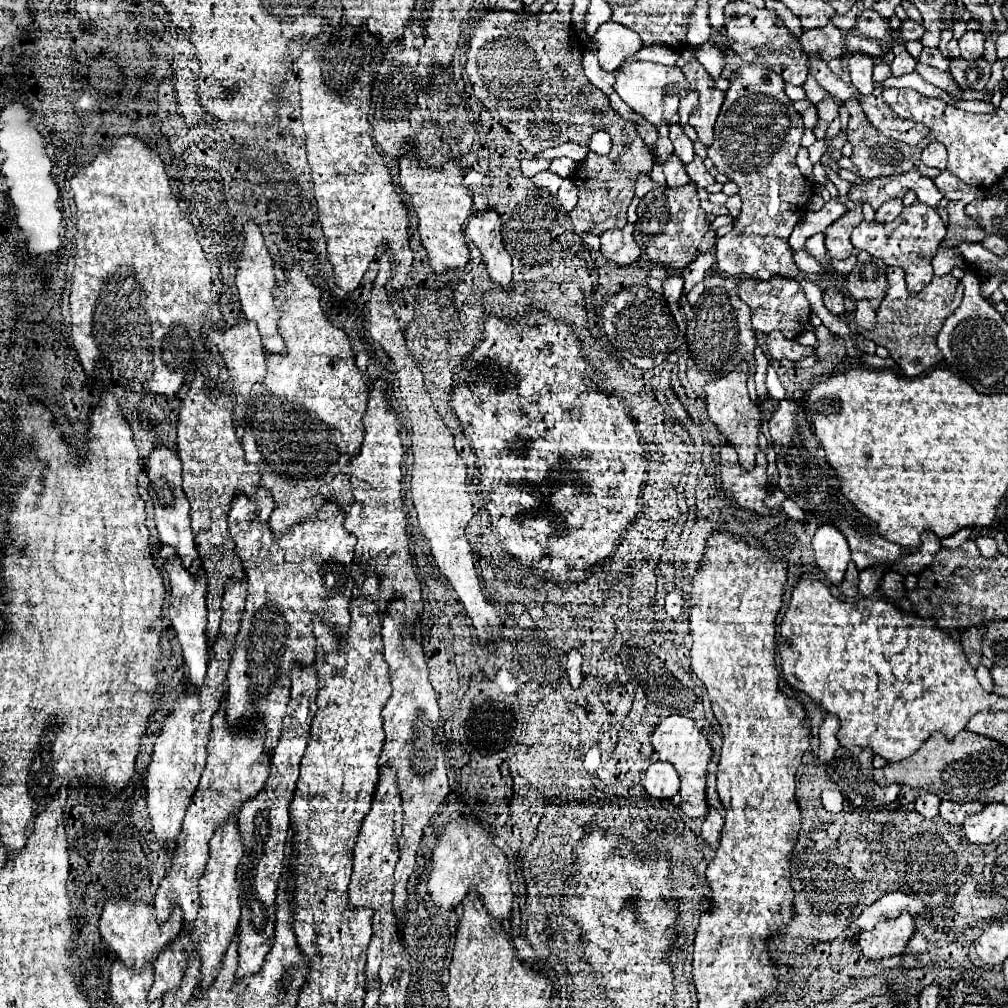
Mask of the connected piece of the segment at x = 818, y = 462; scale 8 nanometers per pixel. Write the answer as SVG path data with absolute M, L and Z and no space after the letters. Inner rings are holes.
M792 398L780 400L772 420L768 422L768 428L770 428L772 446L776 450L776 458L788 458L788 462L784 462L786 464L784 470L780 470L780 482L778 482L780 490L788 498L792 498L804 512L816 516L822 522L836 526L846 536L846 540L850 544L852 560L858 570L864 570L872 564L892 566L892 562L896 562L902 554L908 552L902 546L882 538L878 534L878 530L872 526L872 522L866 516L862 516L854 508L854 504L840 492L840 480L834 474L834 470L828 468L826 454L820 448L820 444L816 442L812 424L810 424L808 414L802 404L798 404ZM790 458L794 458L794 460L790 462Z

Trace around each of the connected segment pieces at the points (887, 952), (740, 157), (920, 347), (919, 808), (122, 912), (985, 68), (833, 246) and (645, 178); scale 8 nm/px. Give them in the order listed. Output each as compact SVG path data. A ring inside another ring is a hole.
M902 912L894 920L884 920L882 926L878 922L870 934L874 936L874 932L876 932L880 936L880 940L878 940L880 942L880 960L890 958L894 954L904 954L906 944L912 938L914 930L916 930L914 918L908 916L908 912Z
M764 64L738 68L730 82L732 86L714 126L714 144L708 148L708 158L740 186L742 212L734 220L732 232L716 240L716 272L756 280L770 280L772 276L796 278L800 270L792 258L788 236L812 196L812 182L796 166L804 122L796 116L784 92L784 80L768 72Z
M888 268L888 292L876 310L876 328L868 330L857 328L859 334L866 336L868 340L876 342L878 346L884 346L890 356L898 362L904 374L908 376L920 376L934 364L942 362L942 352L936 346L936 336L948 316L956 312L964 295L964 289L960 281L954 276L934 276L928 286L918 296L908 296L904 272L900 268Z
M924 794L924 796L920 796L914 803L900 807L907 811L915 810L916 812L920 812L920 815L924 818L934 818L934 816L939 815L939 806L940 798L938 798L938 796L934 796L934 794Z
M114 898L104 904L102 916L100 916L100 934L110 950L116 952L116 956L130 968L140 970L146 962L156 958L182 930L182 910L172 910L170 918L164 924L158 924L154 906L132 900L132 898Z
M952 58L950 74L964 90L984 90L990 80L990 64L984 58L980 60Z
M856 206L852 210L848 210L844 216L840 216L834 224L828 226L828 230L826 230L826 250L828 250L830 258L846 260L848 256L852 256L854 246L850 242L850 234L860 222L862 222L862 208Z
M642 174L642 176L638 176L638 180L636 180L636 196L638 198L642 198L642 196L646 196L652 188L656 186L656 182L648 176L648 174Z

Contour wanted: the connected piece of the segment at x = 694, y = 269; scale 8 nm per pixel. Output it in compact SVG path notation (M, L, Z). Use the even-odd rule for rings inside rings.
M700 254L694 262L690 262L684 270L682 270L682 278L684 278L684 294L688 294L700 280L704 280L706 272L712 268L714 264L714 256L712 254Z

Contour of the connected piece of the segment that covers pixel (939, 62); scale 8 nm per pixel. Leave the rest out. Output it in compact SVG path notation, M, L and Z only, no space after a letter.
M924 48L918 60L920 60L922 64L934 66L934 68L938 68L938 70L948 70L948 60L940 54L938 48Z

